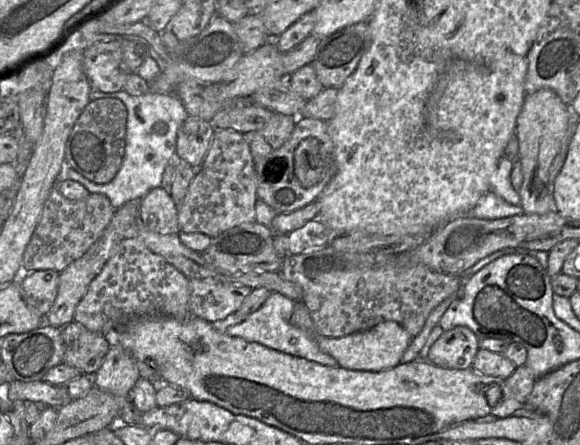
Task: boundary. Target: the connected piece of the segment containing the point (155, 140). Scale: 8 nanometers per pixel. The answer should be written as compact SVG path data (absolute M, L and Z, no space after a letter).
M91 90L89 98L91 101L116 98L126 106L126 146L121 168L107 184L93 183L68 166L64 166L62 177L81 183L90 193L105 195L112 207L119 209L128 202L139 201L150 190L161 186L166 166L176 157L178 131L189 115L180 99L173 93L149 92L135 96L123 90L111 93Z

